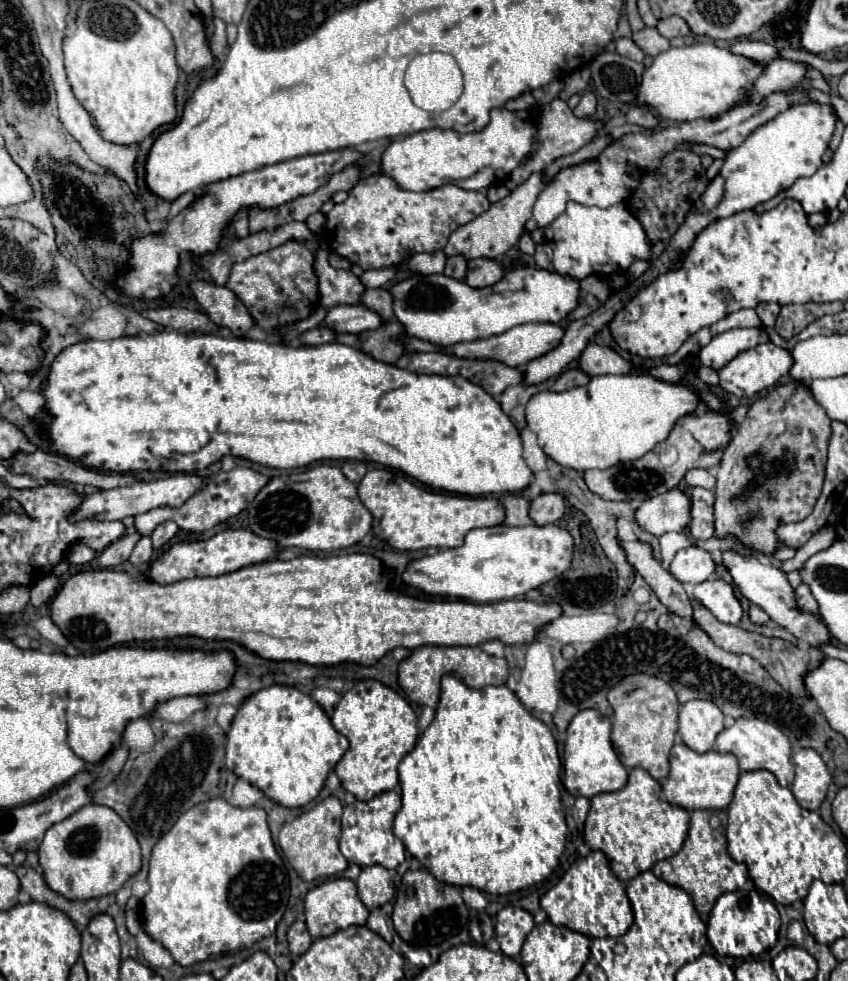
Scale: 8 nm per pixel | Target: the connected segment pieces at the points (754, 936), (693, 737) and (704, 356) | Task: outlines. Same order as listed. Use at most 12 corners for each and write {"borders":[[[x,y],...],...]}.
{"borders":[[[764,891],[724,893],[707,921],[718,955],[774,947],[780,915]],[[712,701],[680,707],[678,733],[696,753],[714,747],[724,715]],[[762,329],[716,335],[698,361],[720,371],[734,355],[768,343]]]}

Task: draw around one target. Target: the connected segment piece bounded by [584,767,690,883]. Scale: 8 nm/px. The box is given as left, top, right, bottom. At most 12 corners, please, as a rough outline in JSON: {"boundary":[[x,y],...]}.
{"boundary":[[640,767],[592,797],[584,827],[628,883],[676,855],[688,811]]}

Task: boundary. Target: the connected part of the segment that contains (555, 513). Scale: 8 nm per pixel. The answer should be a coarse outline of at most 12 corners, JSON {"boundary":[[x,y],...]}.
{"boundary":[[542,493],[530,503],[534,525],[564,515],[564,497]]}

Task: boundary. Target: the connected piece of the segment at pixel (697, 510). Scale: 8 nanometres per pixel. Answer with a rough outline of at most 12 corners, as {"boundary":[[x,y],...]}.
{"boundary":[[692,491],[690,531],[694,539],[714,535],[714,493]]}

